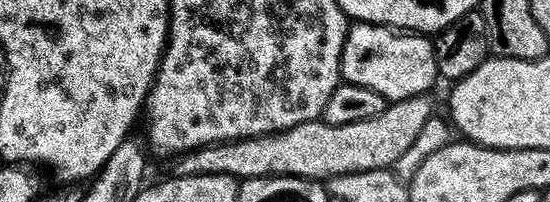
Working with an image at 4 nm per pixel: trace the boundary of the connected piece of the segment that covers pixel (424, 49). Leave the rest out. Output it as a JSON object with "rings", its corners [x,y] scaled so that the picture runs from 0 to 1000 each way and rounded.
{"rings":[[[647,109],[635,124],[629,218],[622,238],[618,381],[627,406],[658,416],[658,436],[680,436],[680,455],[687,455],[707,505],[778,465],[784,426],[796,406],[793,233],[784,183],[764,158],[736,158],[709,129],[685,129],[680,109]]]}

